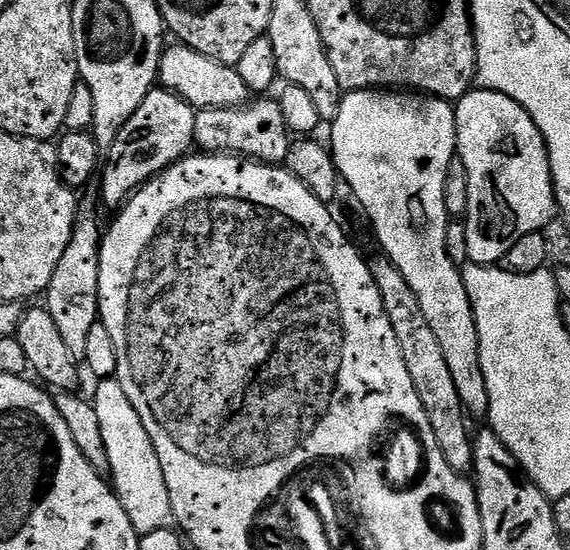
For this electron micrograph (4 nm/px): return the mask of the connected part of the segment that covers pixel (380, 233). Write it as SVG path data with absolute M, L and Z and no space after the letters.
M394 88L352 90L343 93L340 112L329 130L328 145L341 181L350 185L355 200L370 217L370 226L382 245L381 253L400 268L400 276L404 276L412 292L416 292L420 309L444 351L444 360L448 363L452 381L456 383L456 392L460 392L463 408L471 419L486 420L489 416L488 387L480 362L476 316L468 288L464 288L462 271L448 256L446 247L452 216L446 210L444 184L458 148L454 106L444 98L431 98L421 92L399 92Z

